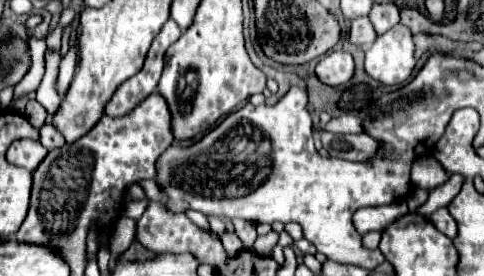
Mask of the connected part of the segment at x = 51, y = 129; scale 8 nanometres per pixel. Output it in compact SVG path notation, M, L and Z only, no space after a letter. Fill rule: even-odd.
M45 123L41 129L39 129L39 141L47 147L47 149L53 149L53 147L63 147L65 145L65 139L61 137L61 133L55 129L55 125L51 123Z

